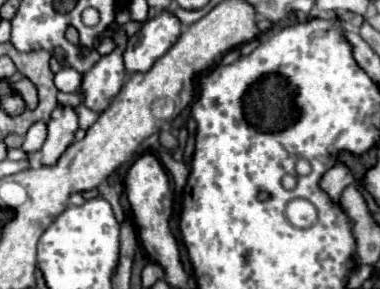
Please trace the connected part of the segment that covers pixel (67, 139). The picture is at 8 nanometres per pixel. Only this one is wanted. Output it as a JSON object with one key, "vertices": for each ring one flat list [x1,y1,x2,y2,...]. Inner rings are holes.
{"vertices":[[56,106,48,122,48,138,42,146,42,164,52,166,58,162,62,152,72,144,74,132,78,130,78,114,72,106]]}

